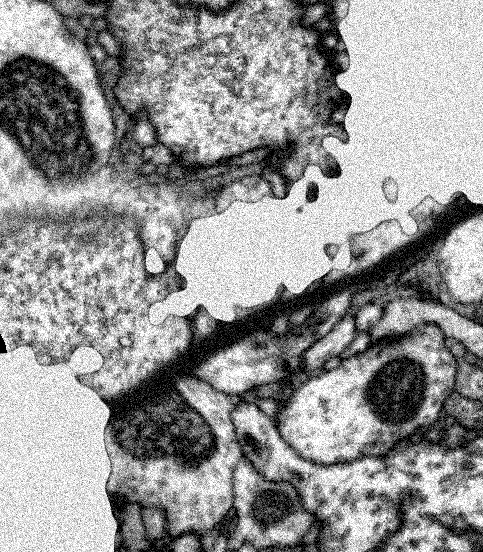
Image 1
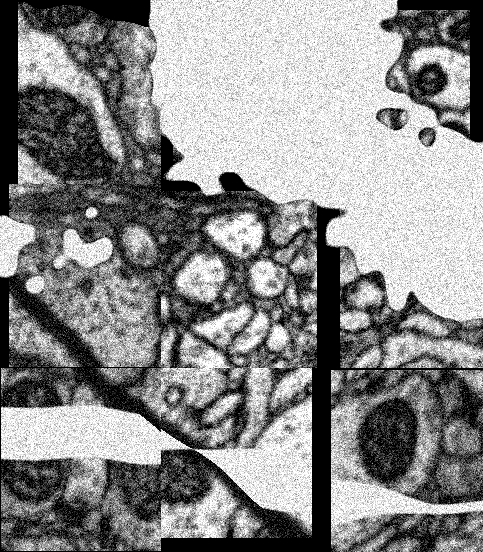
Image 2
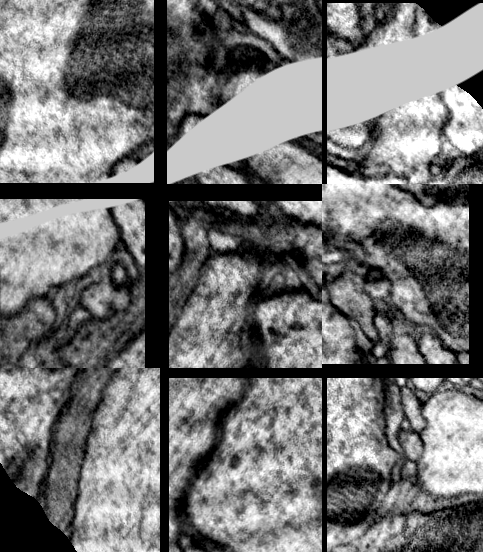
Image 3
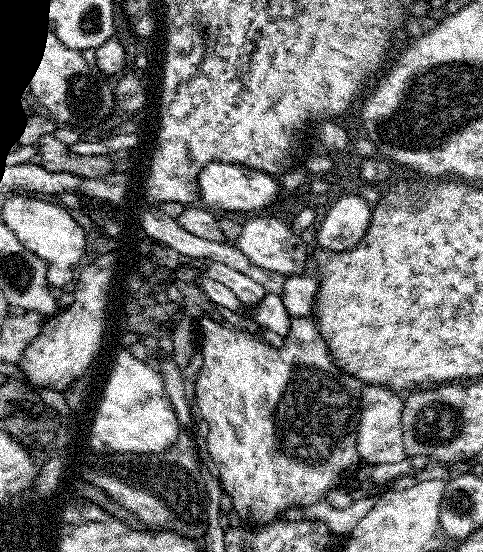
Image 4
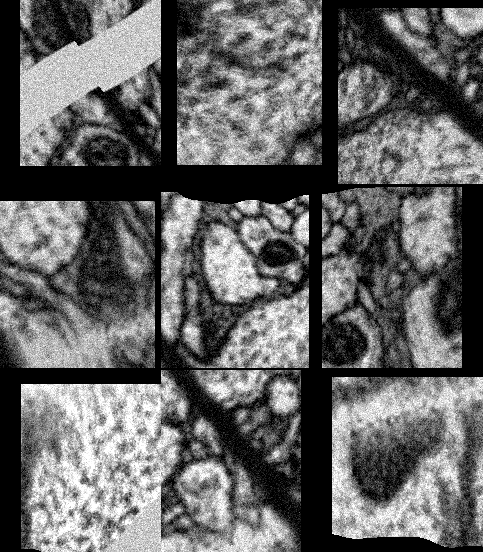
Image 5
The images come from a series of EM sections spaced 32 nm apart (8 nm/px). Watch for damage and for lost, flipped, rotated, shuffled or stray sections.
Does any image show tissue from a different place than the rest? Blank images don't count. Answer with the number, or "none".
3

